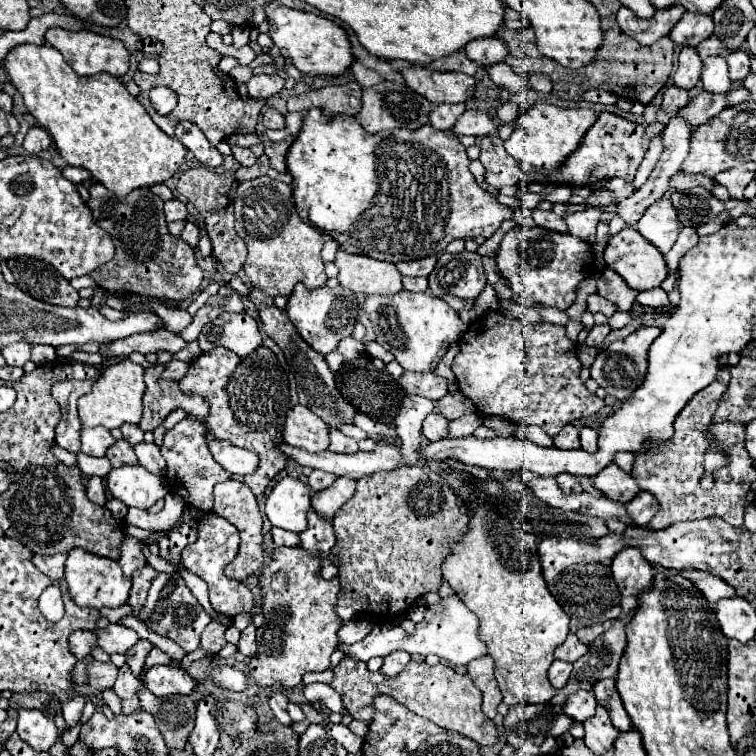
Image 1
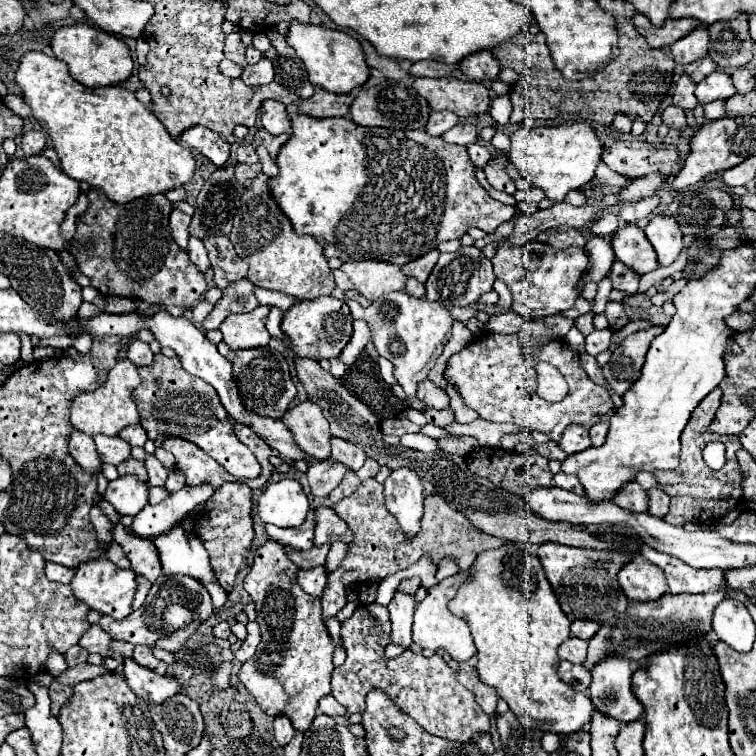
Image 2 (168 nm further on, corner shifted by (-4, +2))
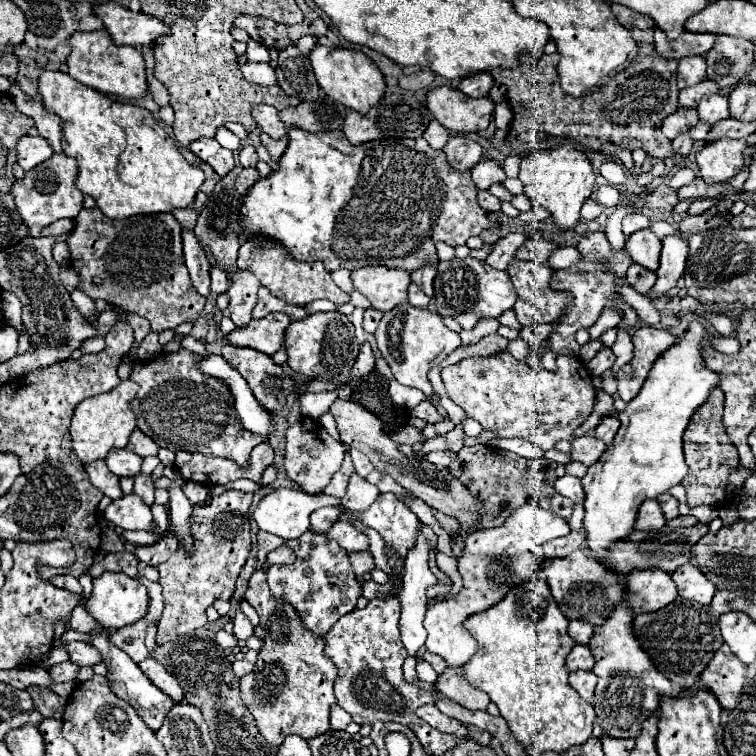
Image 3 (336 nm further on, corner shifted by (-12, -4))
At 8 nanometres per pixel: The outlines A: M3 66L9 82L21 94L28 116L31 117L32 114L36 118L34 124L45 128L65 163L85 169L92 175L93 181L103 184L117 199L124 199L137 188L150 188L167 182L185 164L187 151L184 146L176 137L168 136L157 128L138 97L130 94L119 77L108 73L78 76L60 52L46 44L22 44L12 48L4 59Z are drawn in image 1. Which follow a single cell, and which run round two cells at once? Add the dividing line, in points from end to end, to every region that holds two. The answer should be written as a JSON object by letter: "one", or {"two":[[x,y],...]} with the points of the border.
{"A":"one"}

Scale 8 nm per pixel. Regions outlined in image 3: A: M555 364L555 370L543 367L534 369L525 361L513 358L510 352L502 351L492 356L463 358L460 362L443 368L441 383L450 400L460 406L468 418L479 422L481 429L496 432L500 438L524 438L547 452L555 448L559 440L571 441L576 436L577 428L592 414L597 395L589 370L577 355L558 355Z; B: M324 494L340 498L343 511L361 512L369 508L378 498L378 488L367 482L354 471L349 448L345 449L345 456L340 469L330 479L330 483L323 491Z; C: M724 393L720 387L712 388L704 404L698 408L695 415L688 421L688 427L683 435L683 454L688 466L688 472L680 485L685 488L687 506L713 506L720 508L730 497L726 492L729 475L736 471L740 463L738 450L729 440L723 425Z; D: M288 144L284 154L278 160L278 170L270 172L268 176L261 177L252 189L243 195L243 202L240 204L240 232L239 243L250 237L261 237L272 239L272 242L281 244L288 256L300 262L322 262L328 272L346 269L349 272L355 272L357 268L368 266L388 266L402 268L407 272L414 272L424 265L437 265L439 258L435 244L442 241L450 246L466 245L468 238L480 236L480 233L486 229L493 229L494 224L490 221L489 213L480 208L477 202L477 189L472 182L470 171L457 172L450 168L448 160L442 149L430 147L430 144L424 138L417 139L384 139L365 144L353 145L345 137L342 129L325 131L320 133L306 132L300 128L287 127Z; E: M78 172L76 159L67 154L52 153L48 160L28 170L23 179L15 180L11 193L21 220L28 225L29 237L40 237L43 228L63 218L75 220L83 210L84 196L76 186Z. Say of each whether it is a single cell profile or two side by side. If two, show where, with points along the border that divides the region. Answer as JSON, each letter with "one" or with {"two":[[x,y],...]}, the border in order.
{"A":"one","B":{"two":[[355,471],[349,476],[345,492],[340,499]]},"C":"one","D":"one","E":"one"}

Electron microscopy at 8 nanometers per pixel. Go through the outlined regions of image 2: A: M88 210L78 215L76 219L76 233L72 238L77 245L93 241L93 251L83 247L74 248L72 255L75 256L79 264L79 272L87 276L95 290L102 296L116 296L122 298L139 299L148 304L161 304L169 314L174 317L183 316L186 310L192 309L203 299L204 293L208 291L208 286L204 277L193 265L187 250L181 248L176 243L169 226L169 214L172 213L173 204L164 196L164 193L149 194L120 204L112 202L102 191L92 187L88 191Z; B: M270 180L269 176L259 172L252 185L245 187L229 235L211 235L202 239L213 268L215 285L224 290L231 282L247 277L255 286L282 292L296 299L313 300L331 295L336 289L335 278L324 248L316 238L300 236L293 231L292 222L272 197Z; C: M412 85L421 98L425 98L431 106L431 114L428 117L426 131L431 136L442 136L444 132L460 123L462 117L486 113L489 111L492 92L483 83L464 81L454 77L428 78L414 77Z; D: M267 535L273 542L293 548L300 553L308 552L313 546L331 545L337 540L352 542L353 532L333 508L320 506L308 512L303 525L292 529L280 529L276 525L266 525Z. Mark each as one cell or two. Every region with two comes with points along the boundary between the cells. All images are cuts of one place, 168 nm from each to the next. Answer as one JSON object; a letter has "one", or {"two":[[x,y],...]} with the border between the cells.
{"A":"one","B":{"two":[[229,235],[235,251],[248,265],[247,276]]},"C":{"two":[[431,111],[448,109],[460,118]]},"D":{"two":[[313,510],[312,542],[315,545]]}}

